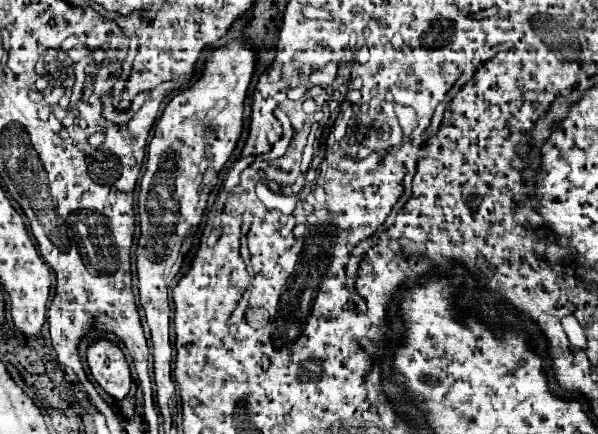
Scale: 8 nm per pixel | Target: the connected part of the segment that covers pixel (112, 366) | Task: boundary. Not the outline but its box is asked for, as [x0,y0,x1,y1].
[87,338,131,400]

